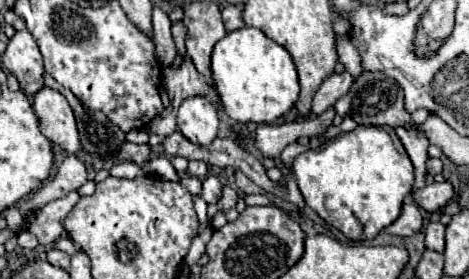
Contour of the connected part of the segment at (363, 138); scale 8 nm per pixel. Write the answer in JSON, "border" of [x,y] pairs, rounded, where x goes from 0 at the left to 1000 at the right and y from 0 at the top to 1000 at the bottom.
{"border":[[[765,448],[751,473],[729,473],[716,495],[695,502],[682,530],[635,552],[623,581],[623,602],[652,738],[661,738],[691,796],[721,817],[751,860],[797,860],[810,824],[832,810],[849,781],[849,760],[857,753],[857,717],[878,688],[883,659],[883,595],[832,452],[806,459]]]}

